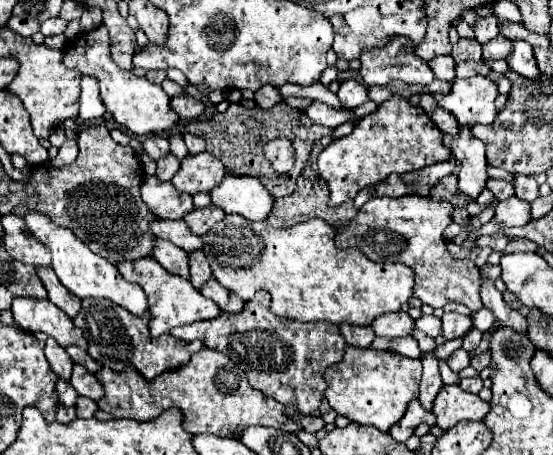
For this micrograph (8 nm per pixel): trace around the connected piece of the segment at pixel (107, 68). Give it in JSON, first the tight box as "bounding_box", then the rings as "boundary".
{"bounding_box":[64,24,180,136],"boundary":[[[100,24],[98,28],[90,30],[86,34],[80,34],[72,44],[68,44],[64,50],[64,64],[68,68],[76,68],[82,74],[90,74],[98,80],[100,98],[102,98],[102,104],[106,106],[106,112],[110,112],[112,118],[116,120],[116,124],[124,130],[128,130],[136,136],[148,136],[150,132],[152,134],[170,132],[180,122],[180,118],[172,110],[170,98],[162,90],[162,86],[156,86],[152,82],[148,82],[146,78],[138,78],[132,72],[124,72],[112,62],[108,30],[104,28],[104,24]]]}

